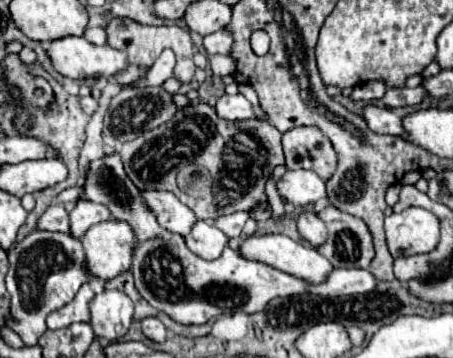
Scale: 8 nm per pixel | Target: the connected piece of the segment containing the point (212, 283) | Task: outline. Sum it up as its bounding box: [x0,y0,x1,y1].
[83,153,377,325]

